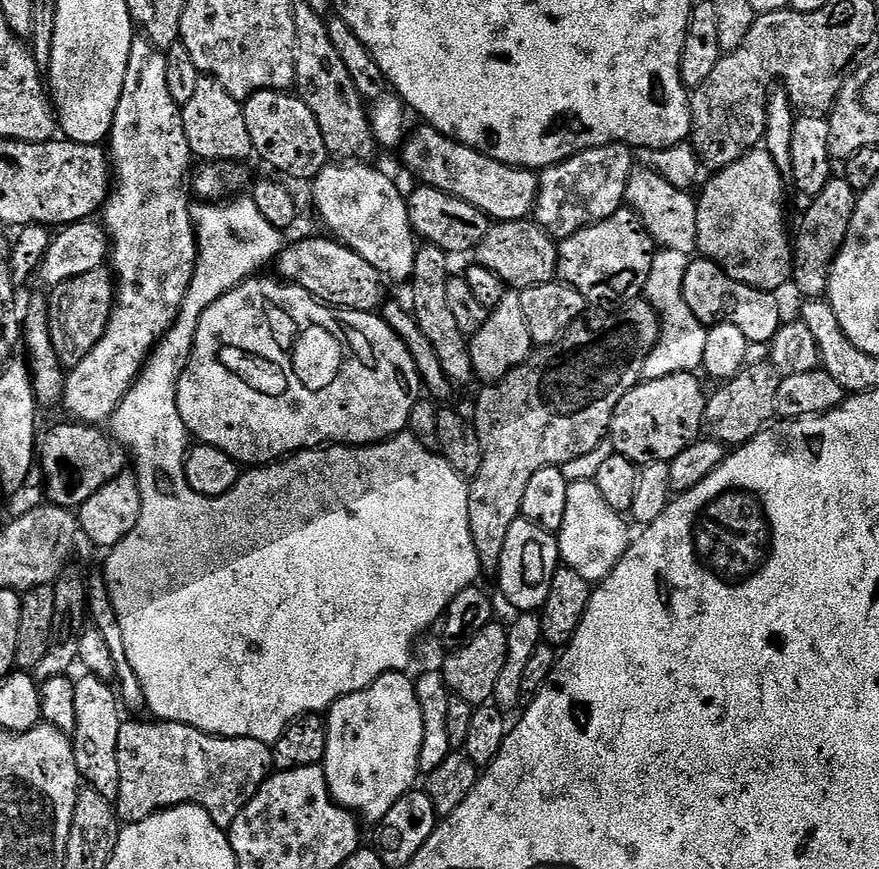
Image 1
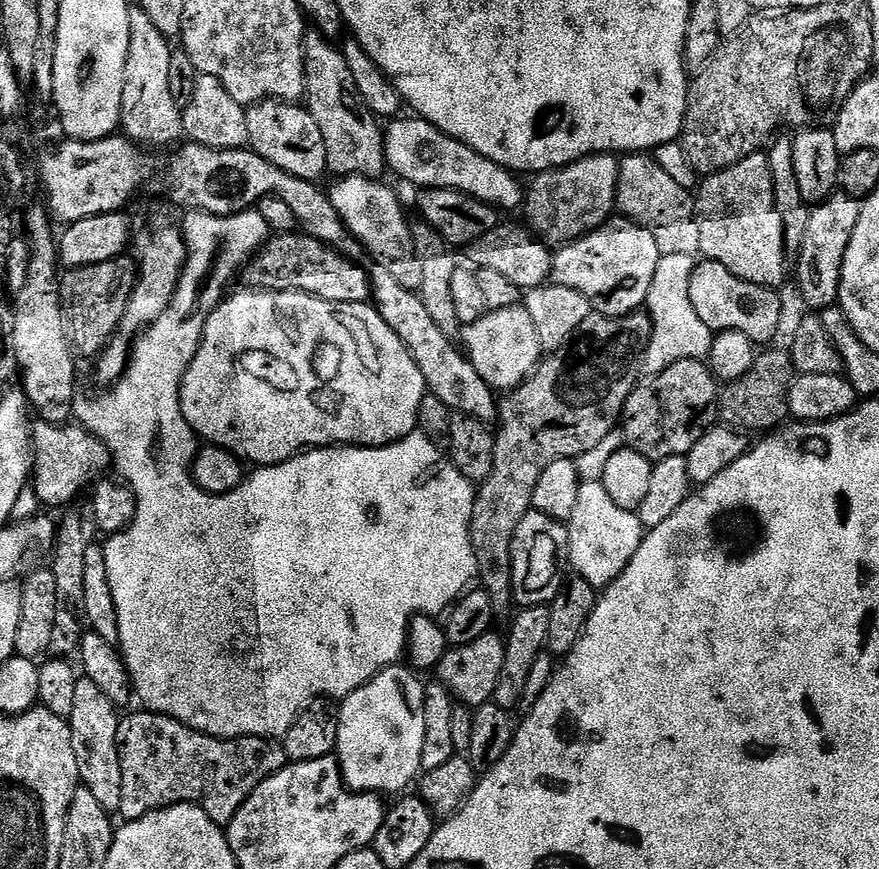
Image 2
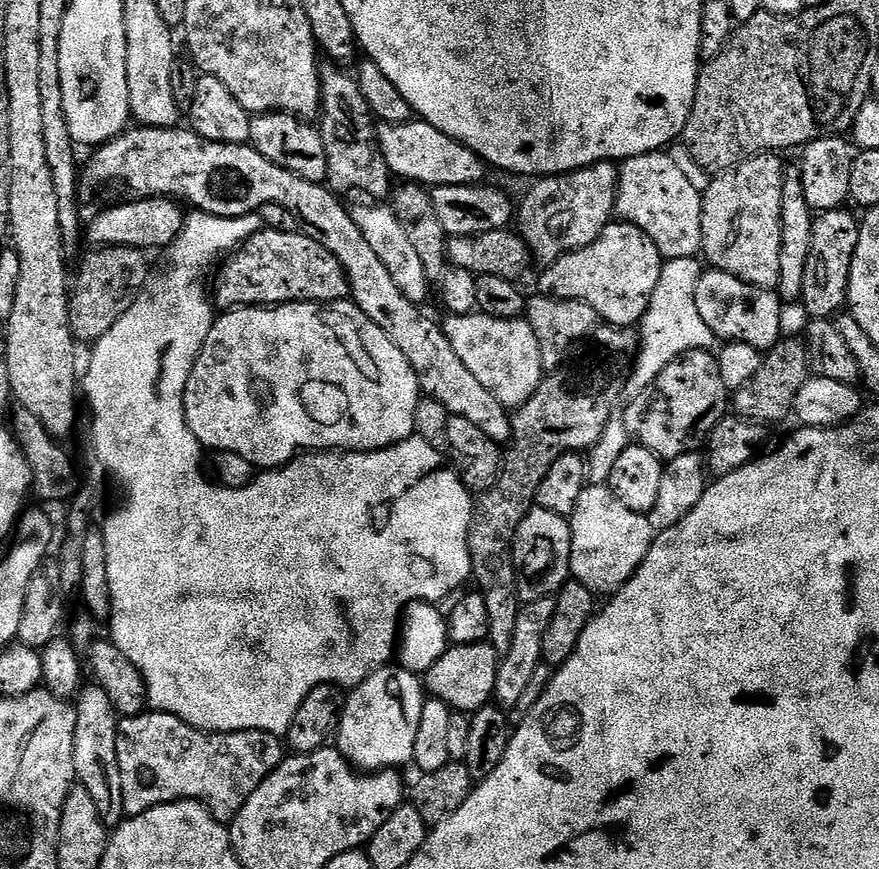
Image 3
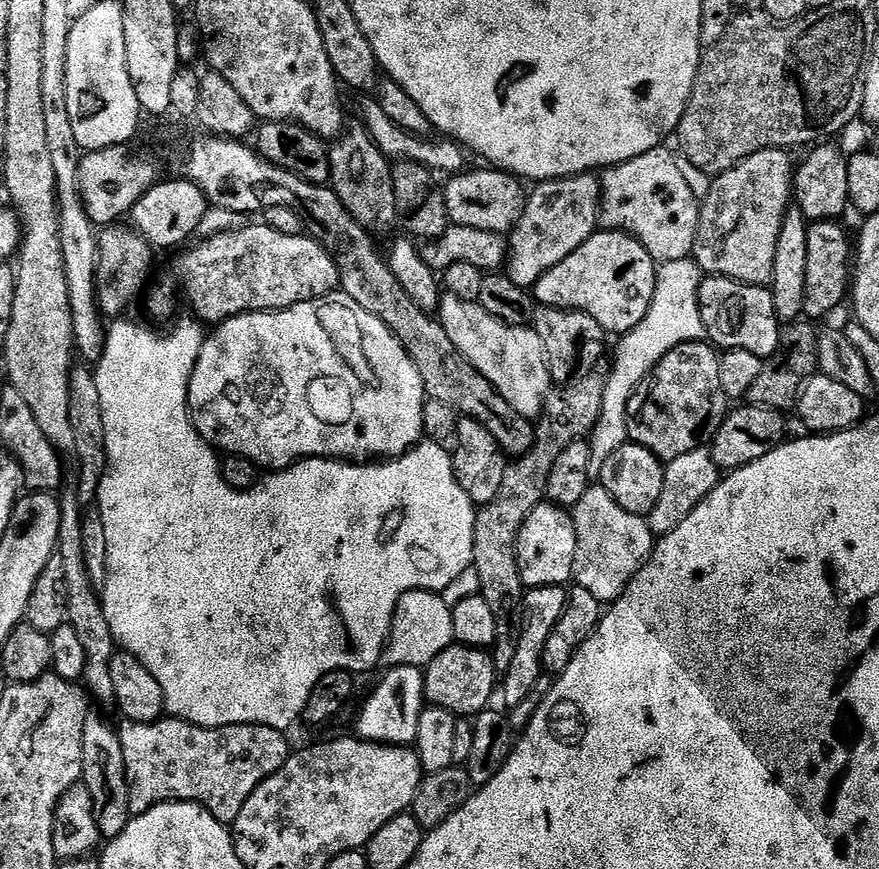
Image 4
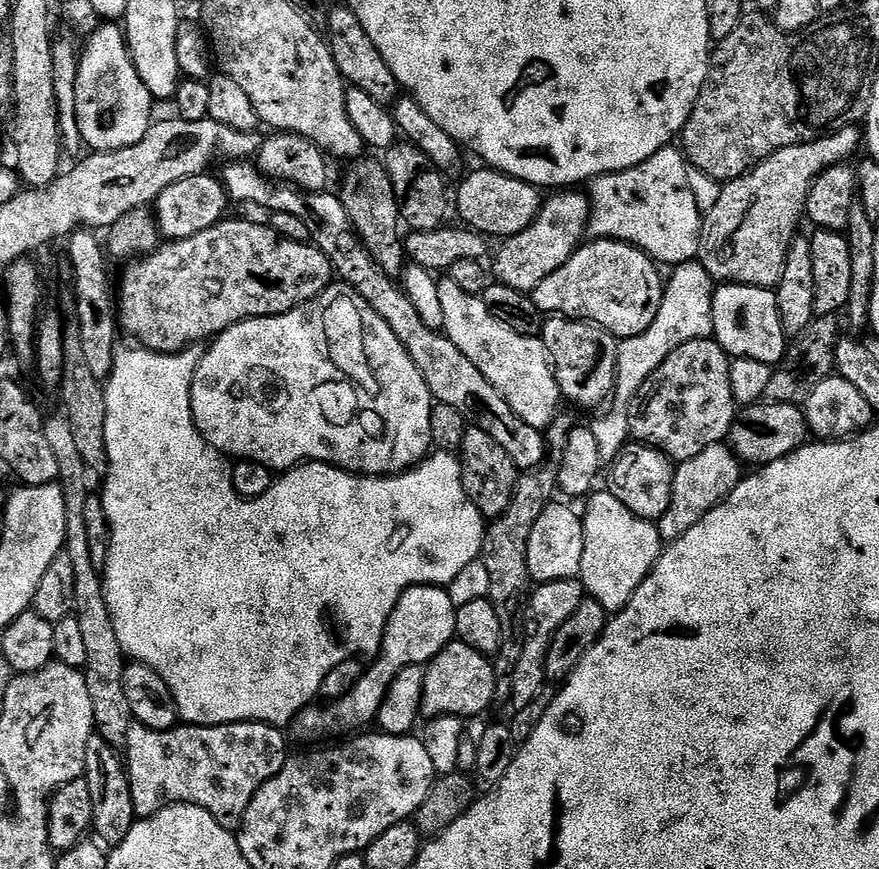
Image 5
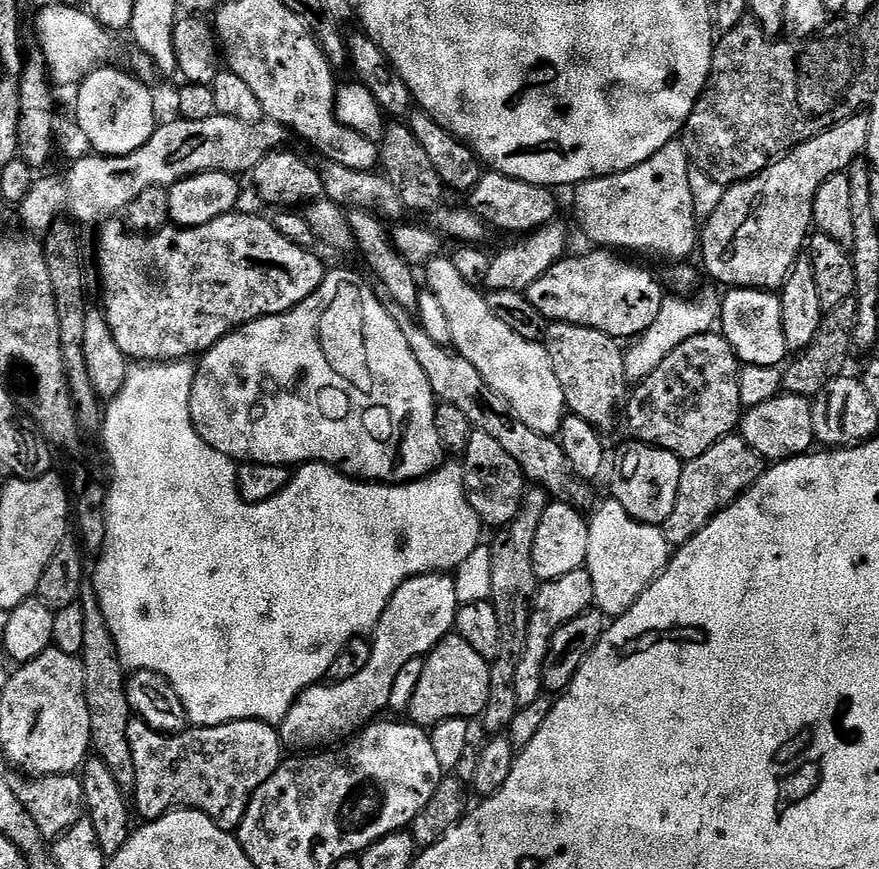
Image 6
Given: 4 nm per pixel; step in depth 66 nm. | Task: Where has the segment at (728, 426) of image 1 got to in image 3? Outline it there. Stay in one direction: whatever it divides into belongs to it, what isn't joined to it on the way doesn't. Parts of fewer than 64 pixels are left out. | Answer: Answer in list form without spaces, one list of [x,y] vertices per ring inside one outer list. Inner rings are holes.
[[[782,338],[763,353],[764,361],[762,366],[758,366],[758,372],[746,386],[735,389],[731,397],[730,404],[734,409],[735,415],[742,417],[743,420],[755,420],[756,423],[765,426],[773,426],[779,420],[784,420],[787,416],[793,415],[798,390],[810,379],[810,369],[808,353],[805,349],[805,341],[788,340]]]

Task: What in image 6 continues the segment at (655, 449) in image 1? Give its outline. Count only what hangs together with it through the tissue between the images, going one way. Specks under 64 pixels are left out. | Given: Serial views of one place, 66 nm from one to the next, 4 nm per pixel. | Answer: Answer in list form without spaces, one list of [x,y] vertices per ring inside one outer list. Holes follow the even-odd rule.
[[[711,330],[682,342],[656,370],[635,385],[628,400],[631,439],[673,452],[684,462],[706,454],[710,446],[737,431],[742,415],[736,393],[737,375],[736,355],[723,335]]]

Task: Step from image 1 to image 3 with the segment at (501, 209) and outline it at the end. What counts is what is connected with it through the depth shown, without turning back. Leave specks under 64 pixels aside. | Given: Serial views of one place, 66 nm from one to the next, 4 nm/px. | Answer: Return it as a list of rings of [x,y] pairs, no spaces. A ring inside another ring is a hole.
[[[413,118],[401,124],[381,123],[377,127],[376,137],[382,158],[386,158],[386,166],[392,171],[393,177],[401,181],[441,188],[479,184],[485,179],[486,165],[477,152],[472,152],[460,140],[442,134],[442,130],[427,124],[425,120]]]

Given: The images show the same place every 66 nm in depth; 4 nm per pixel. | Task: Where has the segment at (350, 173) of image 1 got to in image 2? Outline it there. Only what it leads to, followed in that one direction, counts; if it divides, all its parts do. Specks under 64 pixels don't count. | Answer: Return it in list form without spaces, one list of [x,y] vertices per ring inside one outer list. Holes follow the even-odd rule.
[[[346,176],[335,181],[336,185],[330,188],[330,195],[334,202],[334,210],[344,220],[349,232],[356,237],[357,242],[363,246],[365,253],[372,258],[379,258],[386,270],[390,270],[391,276],[395,278],[406,290],[416,292],[420,286],[420,275],[422,274],[422,262],[418,262],[414,242],[412,241],[412,224],[404,217],[404,208],[400,205],[400,200],[387,188],[380,184],[379,179],[366,176]]]

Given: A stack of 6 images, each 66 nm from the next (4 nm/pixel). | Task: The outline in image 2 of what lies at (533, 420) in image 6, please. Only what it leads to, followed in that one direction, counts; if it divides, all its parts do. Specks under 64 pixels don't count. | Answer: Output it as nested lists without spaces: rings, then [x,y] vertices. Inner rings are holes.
[[[515,304],[506,310],[487,311],[472,324],[463,325],[463,351],[478,374],[489,388],[500,394],[507,394],[517,388],[528,377],[542,359],[538,332],[530,314]]]

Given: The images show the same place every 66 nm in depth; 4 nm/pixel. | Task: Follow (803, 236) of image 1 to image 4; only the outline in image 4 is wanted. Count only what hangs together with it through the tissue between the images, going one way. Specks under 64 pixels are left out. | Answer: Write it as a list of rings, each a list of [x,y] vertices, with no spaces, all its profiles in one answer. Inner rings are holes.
[[[817,220],[809,223],[806,234],[806,298],[804,316],[809,321],[820,322],[840,303],[845,303],[850,292],[850,265],[854,260],[854,244],[848,241],[843,223],[835,220]]]

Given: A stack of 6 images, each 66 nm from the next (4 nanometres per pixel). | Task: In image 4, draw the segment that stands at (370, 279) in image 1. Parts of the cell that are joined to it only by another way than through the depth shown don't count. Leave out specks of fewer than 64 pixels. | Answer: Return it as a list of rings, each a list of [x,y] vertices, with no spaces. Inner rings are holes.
[[[262,222],[249,228],[240,227],[209,235],[205,244],[189,247],[189,252],[176,264],[176,276],[184,287],[189,306],[196,311],[193,312],[195,319],[208,326],[219,326],[247,312],[280,312],[295,304],[329,296],[340,288],[340,275],[334,258],[311,236],[278,234],[278,230],[270,230],[270,226]]]

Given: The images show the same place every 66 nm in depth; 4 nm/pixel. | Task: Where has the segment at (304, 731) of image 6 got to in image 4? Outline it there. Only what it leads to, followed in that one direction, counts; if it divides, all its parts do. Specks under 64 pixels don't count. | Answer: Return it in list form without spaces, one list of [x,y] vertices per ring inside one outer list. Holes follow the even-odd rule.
[[[407,592],[398,602],[392,615],[392,629],[388,631],[388,642],[382,657],[385,665],[394,668],[423,669],[442,650],[454,643],[452,609],[448,608],[438,592]]]

